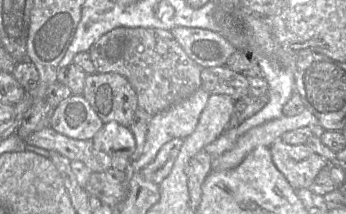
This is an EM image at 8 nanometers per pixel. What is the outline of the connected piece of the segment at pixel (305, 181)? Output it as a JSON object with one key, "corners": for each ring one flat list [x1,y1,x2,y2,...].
{"corners":[[278,139,269,148,275,166,295,190,308,189,329,162,305,144,290,145]]}

